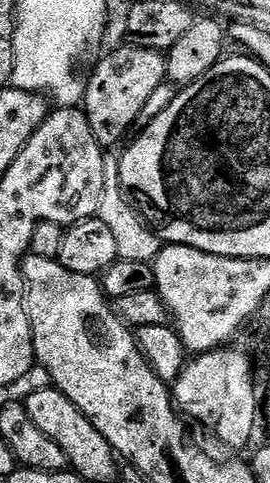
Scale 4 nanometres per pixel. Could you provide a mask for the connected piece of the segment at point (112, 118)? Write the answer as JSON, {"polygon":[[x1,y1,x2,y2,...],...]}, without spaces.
{"polygon":[[126,44,111,51,106,58,99,59,93,75,88,75,83,103,97,143,103,148,120,147,126,141,125,133,137,126,136,117,142,111,143,104,147,103,155,88,166,81,165,54,160,50]]}

